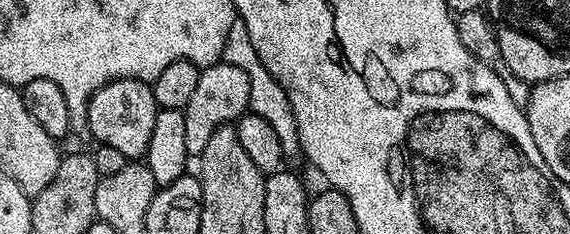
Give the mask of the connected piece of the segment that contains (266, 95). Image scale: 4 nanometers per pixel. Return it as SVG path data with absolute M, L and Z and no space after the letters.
M234 19L232 30L228 30L228 42L222 51L222 60L232 66L240 66L240 70L244 70L248 74L249 111L264 118L264 122L268 122L268 126L272 126L276 138L280 138L283 161L291 169L301 169L304 157L296 130L296 118L292 114L292 106L288 102L288 94L284 94L280 82L276 82L276 78L272 78L272 74L268 74L264 62L260 62L260 58L256 54L256 46L252 46L252 38L248 38L248 26L244 26L244 22L240 19Z

